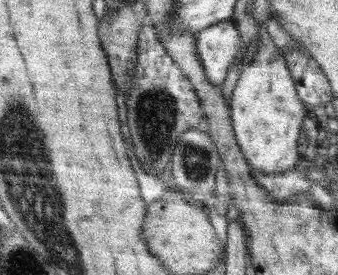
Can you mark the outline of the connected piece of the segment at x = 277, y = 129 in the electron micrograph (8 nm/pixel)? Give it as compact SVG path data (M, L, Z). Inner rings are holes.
M262 23L256 25L260 35L258 53L252 63L242 69L238 83L230 97L230 115L236 143L244 153L246 163L252 171L262 171L266 175L280 175L294 169L302 159L296 155L296 141L300 131L300 121L304 121L304 109L294 93L294 83L288 75L288 67L266 33Z

